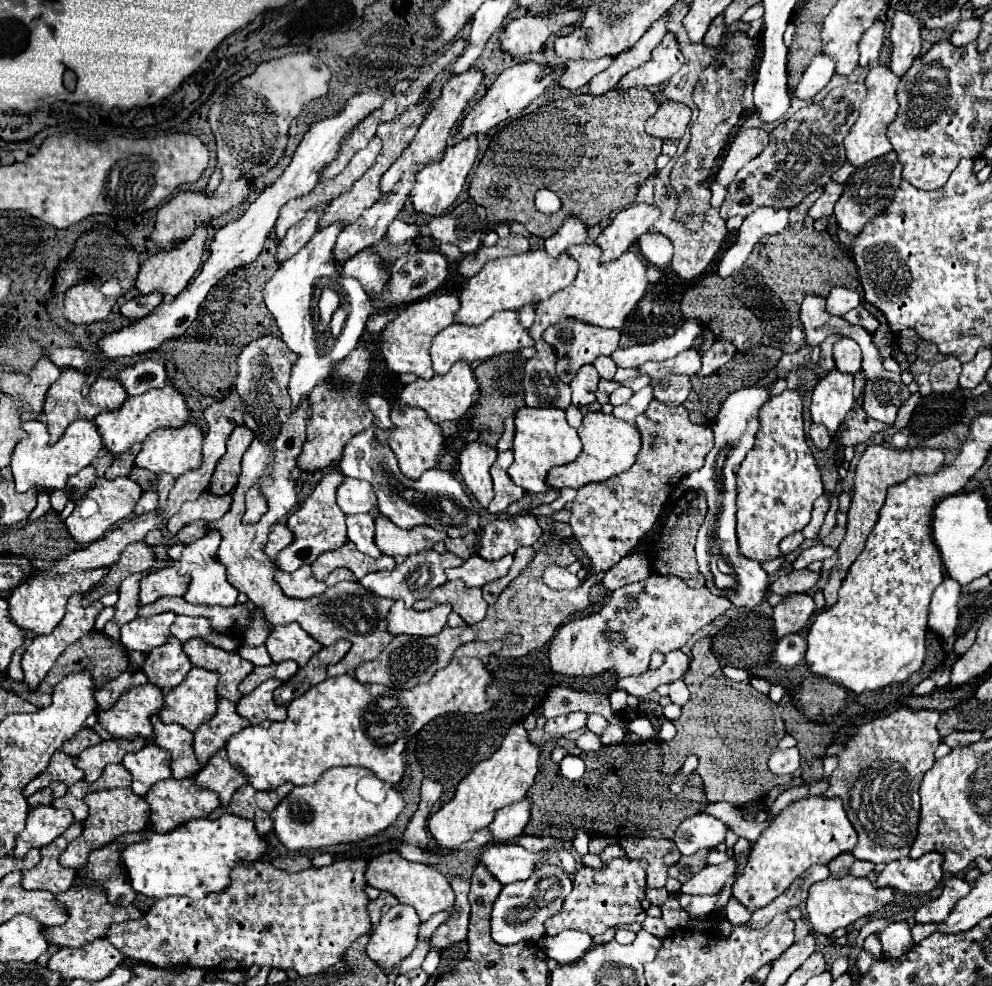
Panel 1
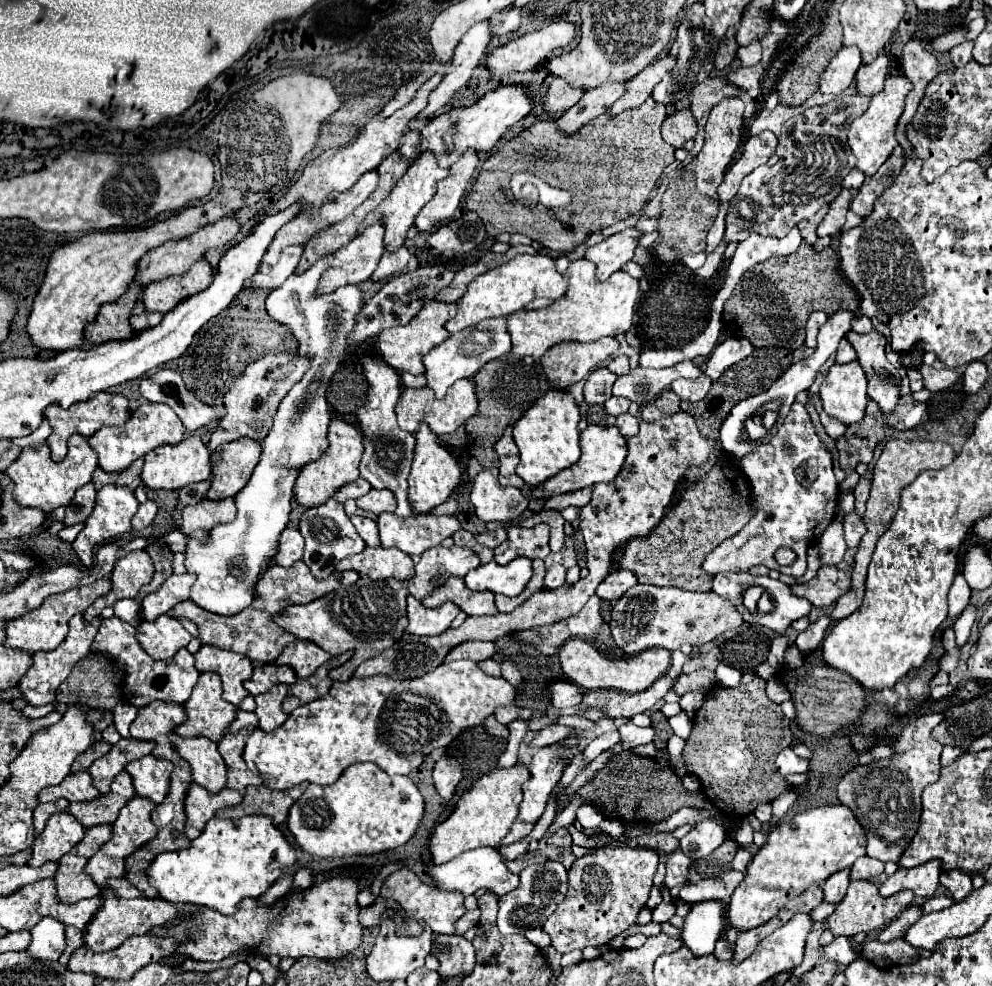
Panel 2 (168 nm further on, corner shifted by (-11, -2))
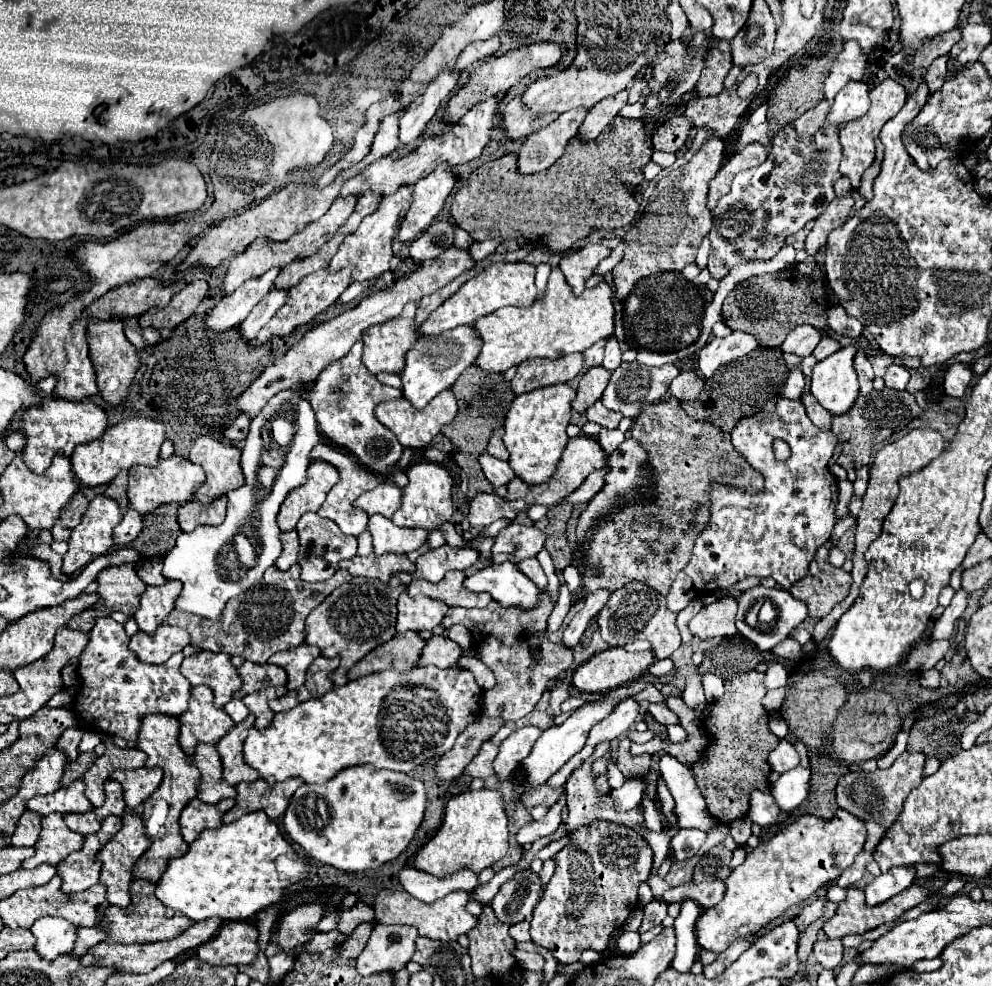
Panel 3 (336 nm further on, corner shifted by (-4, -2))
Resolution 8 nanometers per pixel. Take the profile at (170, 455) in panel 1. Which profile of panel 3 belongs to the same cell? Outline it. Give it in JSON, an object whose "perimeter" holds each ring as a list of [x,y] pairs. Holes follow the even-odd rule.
{"perimeter":[[[171,455],[167,459],[161,459],[153,469],[147,465],[135,465],[129,469],[129,487],[127,487],[129,505],[141,515],[145,515],[161,503],[185,503],[191,499],[193,489],[203,481],[205,481],[205,471],[201,469],[201,465],[195,465],[181,455]]]}

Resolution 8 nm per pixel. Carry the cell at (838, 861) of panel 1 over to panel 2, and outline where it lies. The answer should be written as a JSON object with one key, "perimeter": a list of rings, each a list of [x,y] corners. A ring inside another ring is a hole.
{"perimeter":[[[848,869],[846,871],[838,871],[830,879],[824,881],[822,893],[824,893],[824,901],[826,903],[840,903],[844,899],[846,889],[848,889],[848,883],[850,883],[848,873],[850,873]]]}

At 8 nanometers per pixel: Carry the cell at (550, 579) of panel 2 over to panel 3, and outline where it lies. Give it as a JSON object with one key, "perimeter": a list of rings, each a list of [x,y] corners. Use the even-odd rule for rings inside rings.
{"perimeter":[[[533,557],[533,559],[527,559],[527,561],[521,561],[517,567],[519,567],[539,589],[547,589],[547,575],[545,575],[541,563],[539,563],[535,557]]]}

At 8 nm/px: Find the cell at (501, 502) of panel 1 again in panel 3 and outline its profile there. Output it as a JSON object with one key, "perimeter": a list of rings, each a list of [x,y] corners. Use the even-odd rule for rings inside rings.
{"perimeter":[[[483,453],[479,457],[479,463],[481,463],[481,469],[483,469],[485,477],[493,483],[493,487],[507,485],[515,477],[515,473],[513,473],[513,469],[509,467],[507,461],[501,461],[501,459],[497,459],[489,453]]]}

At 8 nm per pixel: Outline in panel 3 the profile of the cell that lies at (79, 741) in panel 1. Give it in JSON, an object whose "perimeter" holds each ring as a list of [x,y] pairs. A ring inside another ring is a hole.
{"perimeter":[[[89,751],[89,753],[79,753],[79,757],[67,765],[67,769],[65,769],[63,777],[61,777],[61,785],[67,787],[67,785],[73,783],[75,779],[81,779],[83,773],[93,765],[95,759],[97,759],[97,755],[95,755],[93,751]]]}

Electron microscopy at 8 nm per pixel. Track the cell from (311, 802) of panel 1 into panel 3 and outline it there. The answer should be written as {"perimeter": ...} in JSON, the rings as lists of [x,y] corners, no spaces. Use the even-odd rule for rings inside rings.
{"perimeter":[[[359,765],[339,771],[323,787],[301,785],[289,801],[289,807],[283,815],[283,825],[287,835],[295,843],[299,843],[309,853],[309,857],[343,871],[365,871],[365,869],[375,869],[405,851],[405,847],[409,845],[417,827],[423,821],[425,803],[427,803],[425,787],[419,779],[407,773],[381,771],[371,765],[363,765],[363,767]]]}

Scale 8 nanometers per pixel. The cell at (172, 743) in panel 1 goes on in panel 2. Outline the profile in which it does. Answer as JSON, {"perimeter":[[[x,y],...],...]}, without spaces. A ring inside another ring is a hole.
{"perimeter":[[[176,733],[170,735],[178,755],[192,767],[192,779],[210,793],[218,793],[226,785],[226,765],[218,753],[214,741],[206,737],[182,739]]]}

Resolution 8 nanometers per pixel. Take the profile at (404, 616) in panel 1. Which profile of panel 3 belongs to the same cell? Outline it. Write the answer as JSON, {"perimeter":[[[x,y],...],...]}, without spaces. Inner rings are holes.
{"perimeter":[[[405,591],[399,595],[397,603],[399,615],[397,615],[397,633],[405,631],[431,631],[437,625],[441,625],[447,605],[437,599],[427,599],[427,597],[409,597]]]}

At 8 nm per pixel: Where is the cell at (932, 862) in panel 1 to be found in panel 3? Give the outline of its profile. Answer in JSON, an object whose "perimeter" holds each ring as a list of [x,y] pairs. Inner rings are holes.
{"perimeter":[[[915,865],[889,869],[881,877],[875,877],[865,887],[865,901],[867,901],[867,905],[879,905],[879,903],[899,895],[903,889],[911,887],[913,883],[915,883]]]}

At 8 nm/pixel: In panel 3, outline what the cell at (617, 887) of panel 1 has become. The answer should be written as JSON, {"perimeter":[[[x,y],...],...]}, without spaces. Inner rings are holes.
{"perimeter":[[[585,823],[571,833],[569,845],[565,845],[555,855],[555,861],[557,861],[555,875],[547,883],[543,897],[539,905],[535,907],[529,933],[537,945],[551,949],[557,961],[575,963],[579,961],[585,949],[605,951],[609,947],[611,933],[617,931],[625,923],[625,919],[637,905],[637,889],[639,889],[639,883],[643,883],[649,877],[651,863],[653,863],[653,851],[639,833],[635,833],[633,829],[625,825]]]}

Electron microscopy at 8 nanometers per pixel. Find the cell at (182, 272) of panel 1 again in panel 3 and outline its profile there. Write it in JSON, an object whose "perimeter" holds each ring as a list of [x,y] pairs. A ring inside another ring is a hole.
{"perimeter":[[[193,281],[189,283],[185,289],[181,289],[179,293],[173,295],[171,303],[163,309],[155,309],[151,307],[149,311],[145,311],[141,317],[139,317],[139,325],[141,327],[157,327],[157,329],[171,329],[183,321],[187,321],[195,309],[199,307],[201,299],[205,297],[207,293],[207,281]]]}

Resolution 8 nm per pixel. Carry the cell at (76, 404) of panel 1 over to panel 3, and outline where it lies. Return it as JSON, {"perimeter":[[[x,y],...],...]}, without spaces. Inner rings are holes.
{"perimeter":[[[67,399],[43,401],[41,409],[27,409],[27,413],[23,413],[21,419],[23,419],[21,427],[29,437],[23,455],[27,467],[35,473],[43,473],[51,465],[55,453],[63,451],[69,457],[75,445],[99,439],[107,429],[107,413],[91,401],[67,401]]]}

